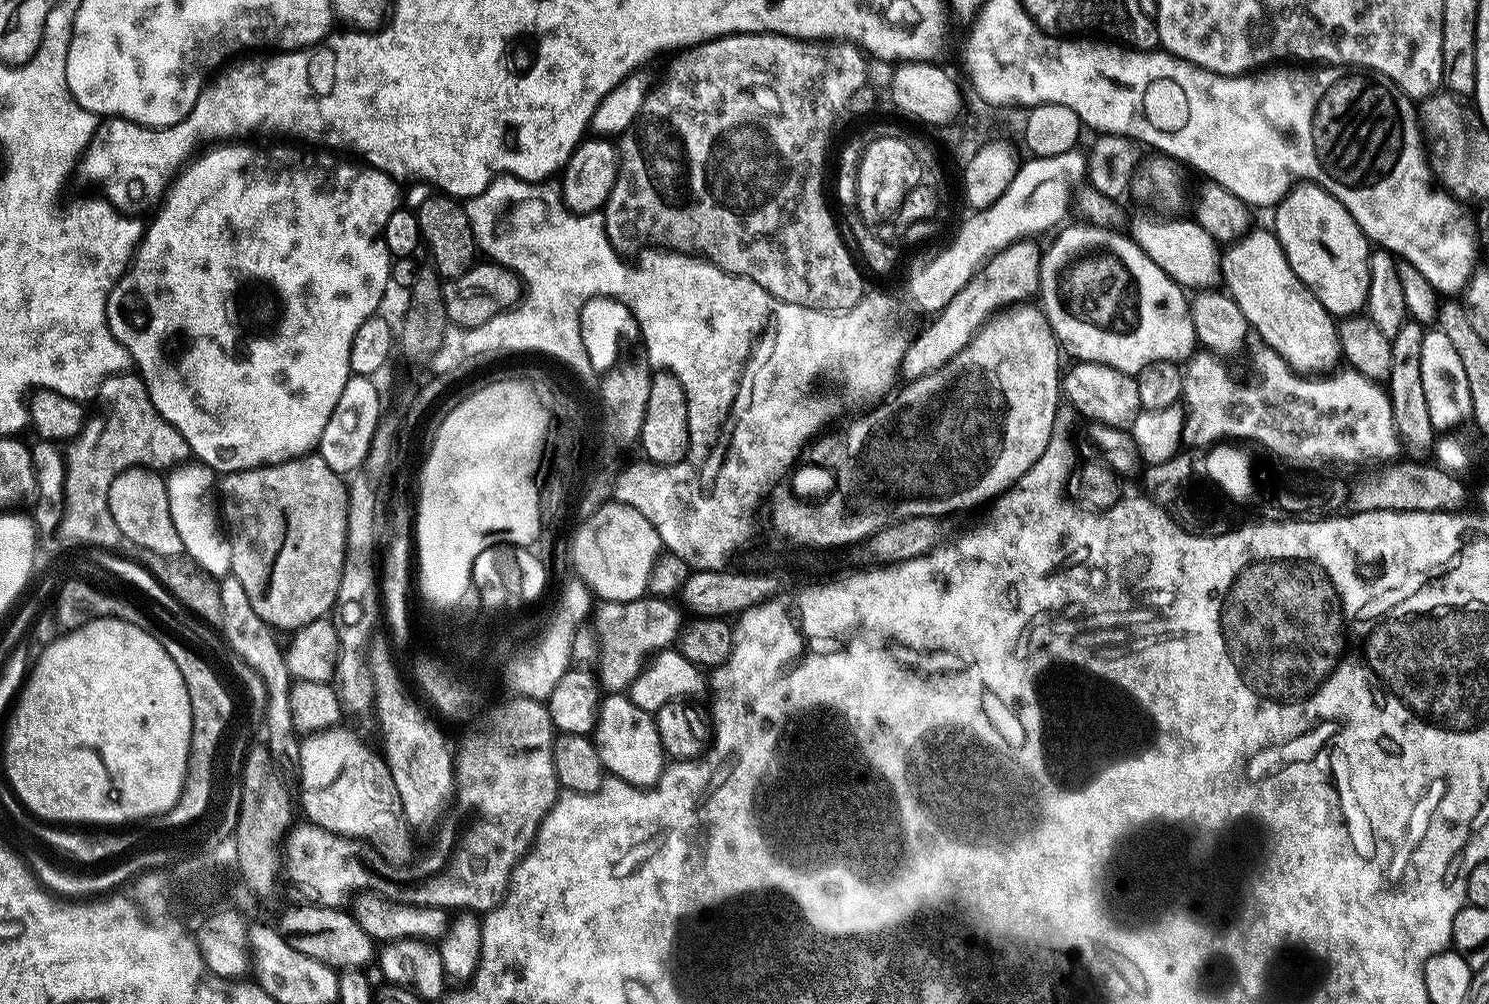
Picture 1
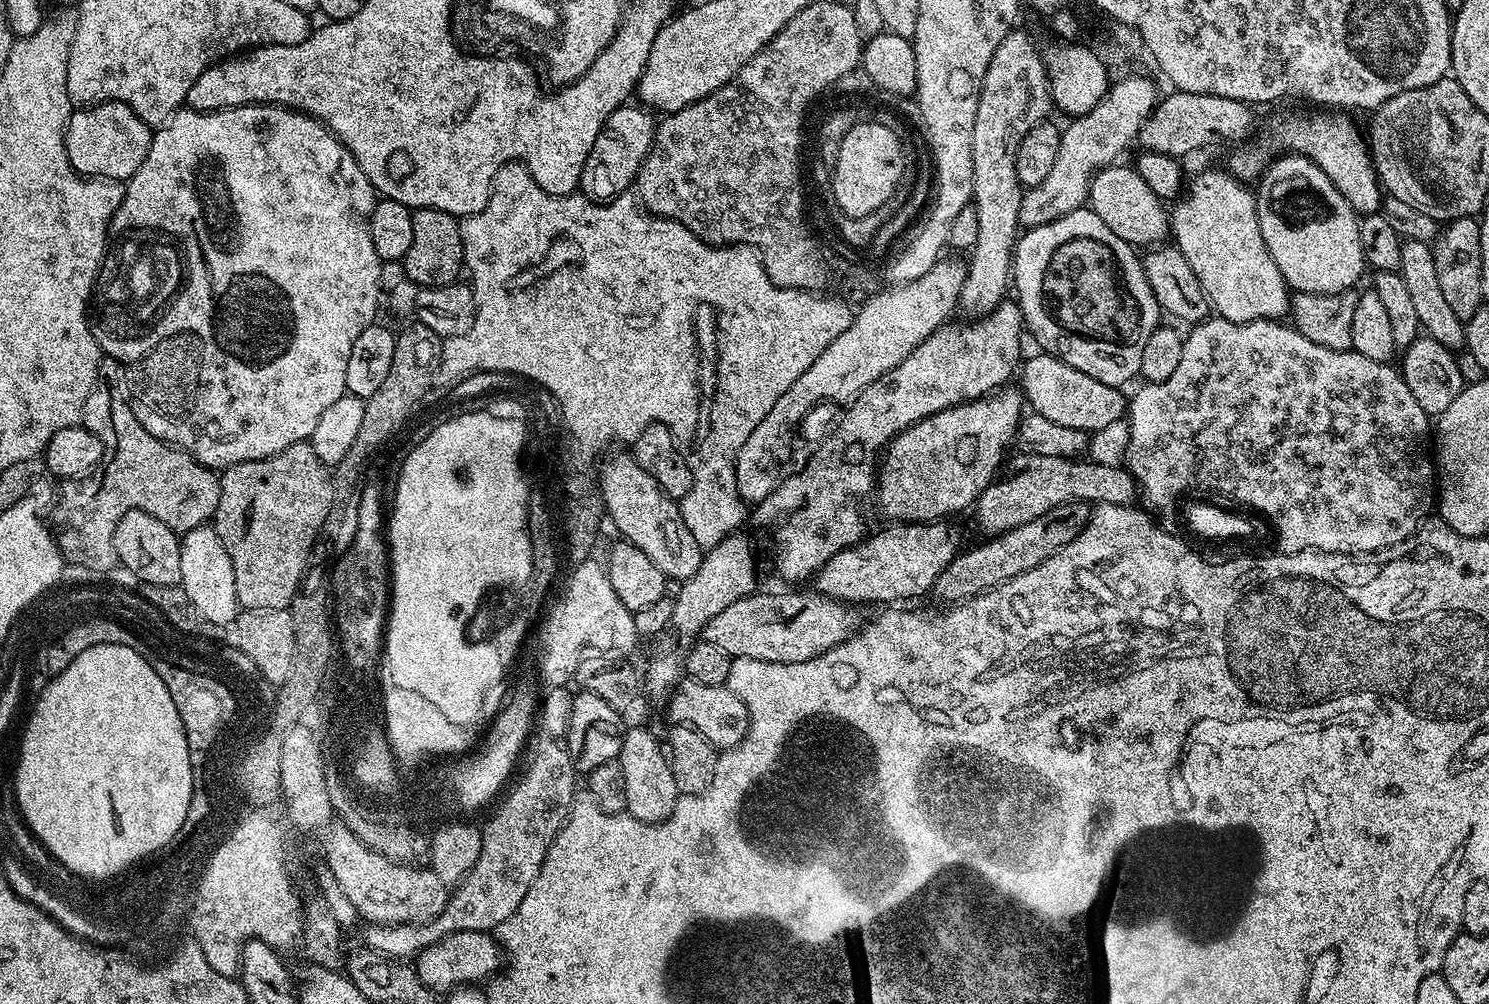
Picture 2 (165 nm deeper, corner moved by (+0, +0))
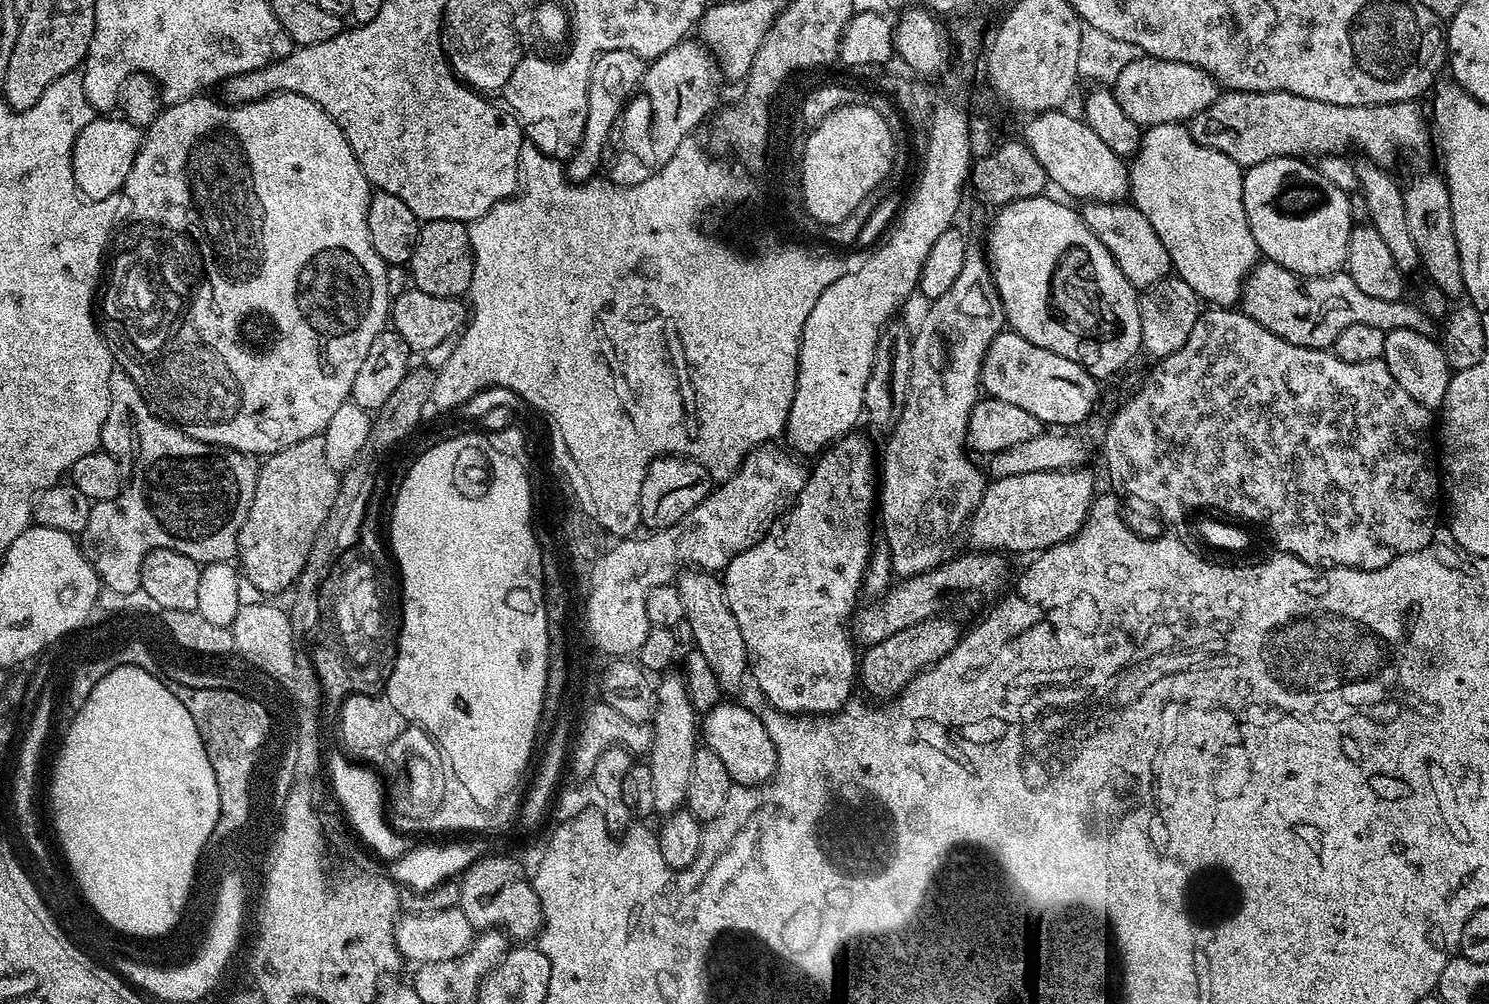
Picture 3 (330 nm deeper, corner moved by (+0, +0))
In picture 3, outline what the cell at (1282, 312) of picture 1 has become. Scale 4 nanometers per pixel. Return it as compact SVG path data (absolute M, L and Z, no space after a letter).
M1183 123L1151 125L1141 135L1140 149L1130 160L1128 187L1131 203L1146 214L1146 222L1150 222L1154 234L1162 238L1162 246L1166 246L1172 259L1172 272L1180 276L1201 301L1212 306L1235 305L1248 271L1258 263L1258 249L1244 209L1243 185L1244 172L1240 165L1226 158L1226 154L1194 142Z

